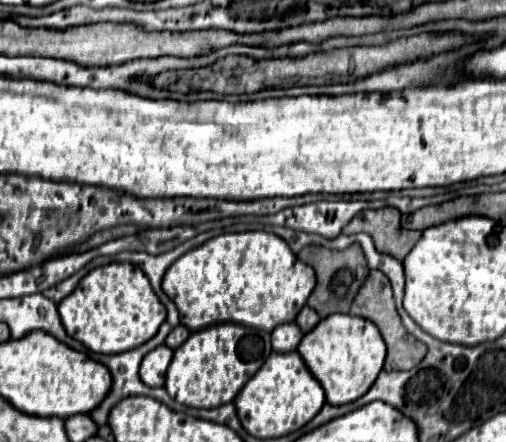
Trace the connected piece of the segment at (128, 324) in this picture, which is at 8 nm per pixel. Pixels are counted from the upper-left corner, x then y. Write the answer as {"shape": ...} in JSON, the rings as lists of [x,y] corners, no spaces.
{"shape":[[[109,263],[109,265],[89,271],[83,277],[83,281],[79,281],[79,285],[75,287],[75,293],[67,295],[59,303],[59,315],[61,315],[67,335],[81,341],[89,351],[93,351],[93,353],[123,353],[123,351],[135,349],[135,347],[143,345],[145,341],[149,341],[157,333],[159,325],[165,321],[167,311],[161,305],[161,301],[157,299],[157,295],[153,293],[145,273],[139,267],[135,267],[131,263]]]}

